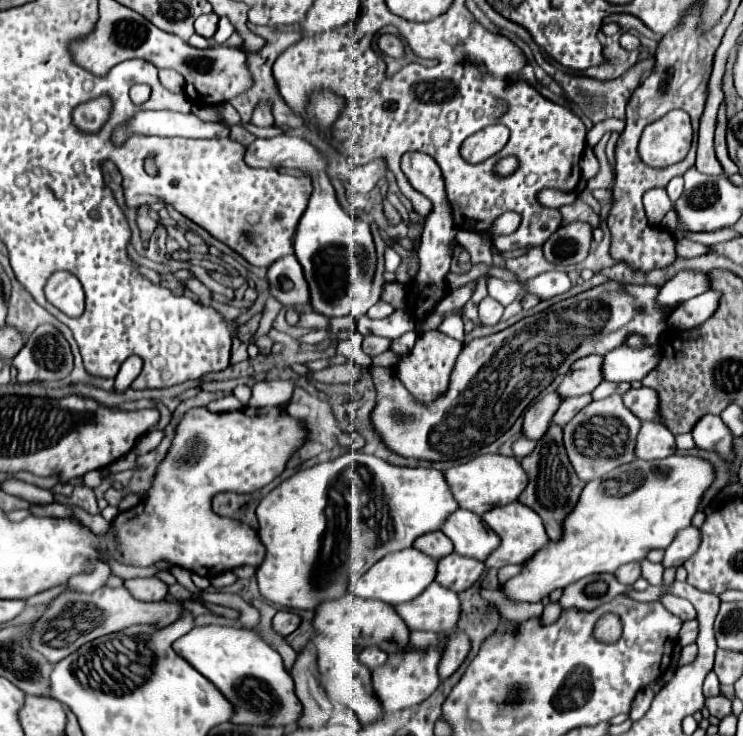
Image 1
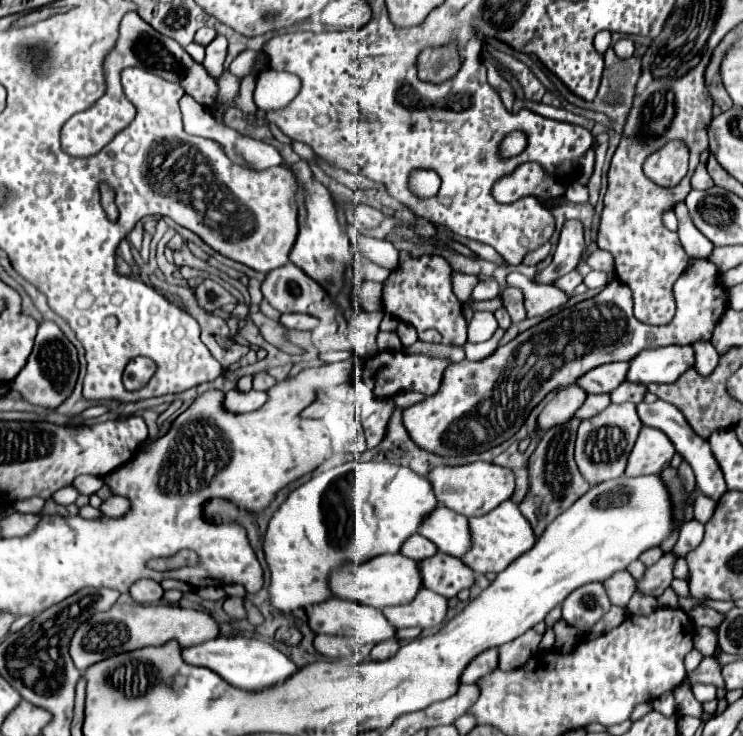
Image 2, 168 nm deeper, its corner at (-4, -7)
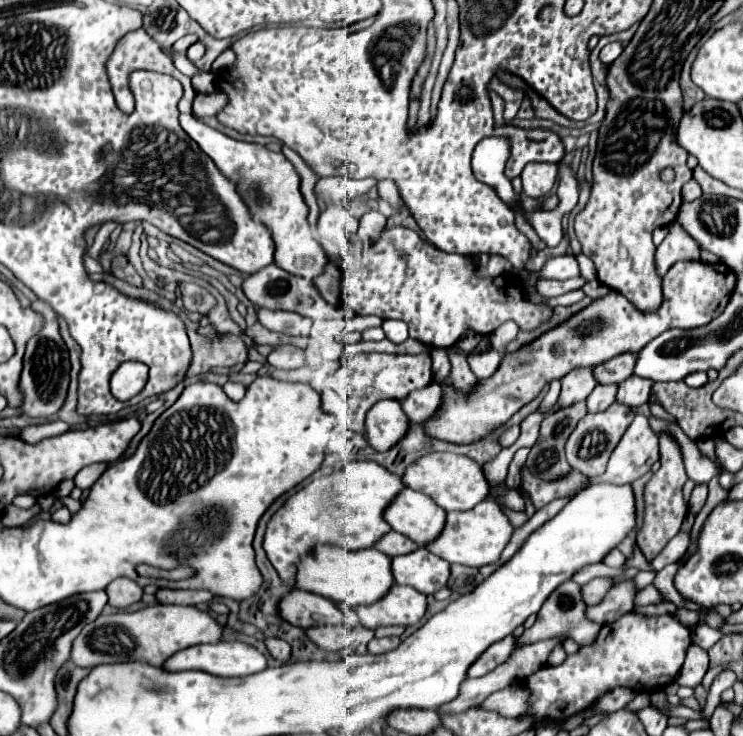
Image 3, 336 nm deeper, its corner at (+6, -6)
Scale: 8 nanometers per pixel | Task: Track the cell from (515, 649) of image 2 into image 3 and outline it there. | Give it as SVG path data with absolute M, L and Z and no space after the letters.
M566 581L564 585L560 585L560 589L556 589L556 593L552 593L552 597L548 597L548 601L544 601L536 623L530 629L526 629L520 637L516 637L516 647L532 645L536 641L546 641L552 637L572 637L578 645L590 645L596 639L596 633L602 625L586 617L586 607L588 605L582 599L582 585Z

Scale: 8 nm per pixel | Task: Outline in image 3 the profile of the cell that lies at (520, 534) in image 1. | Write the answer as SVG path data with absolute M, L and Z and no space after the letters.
M486 499L478 503L474 509L468 511L452 511L448 513L446 527L440 533L440 537L434 541L434 545L426 545L426 549L448 563L468 565L468 567L482 567L490 563L498 563L504 547L508 545L510 537L514 533L514 527L510 519L504 515L500 505L492 499Z

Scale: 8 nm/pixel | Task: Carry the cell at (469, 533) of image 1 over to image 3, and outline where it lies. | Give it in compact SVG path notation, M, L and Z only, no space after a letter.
M404 489L398 501L386 509L386 521L420 547L430 545L446 525L446 511L428 495Z

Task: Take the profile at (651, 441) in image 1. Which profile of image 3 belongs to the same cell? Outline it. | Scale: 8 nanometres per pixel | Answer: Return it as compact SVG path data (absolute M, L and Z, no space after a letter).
M636 415L632 425L622 435L618 447L614 449L608 469L604 475L592 479L592 483L632 483L646 475L650 467L660 459L658 451L658 435L650 429L648 419L644 415Z

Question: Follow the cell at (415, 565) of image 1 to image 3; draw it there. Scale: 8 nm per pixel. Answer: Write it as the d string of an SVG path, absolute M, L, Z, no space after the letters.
M324 545L324 549L316 549L316 553L308 553L308 557L304 557L300 563L298 581L300 589L324 595L336 603L346 603L348 607L372 605L380 601L380 597L384 597L394 585L392 559L374 547L352 553L340 547L332 549L330 545Z

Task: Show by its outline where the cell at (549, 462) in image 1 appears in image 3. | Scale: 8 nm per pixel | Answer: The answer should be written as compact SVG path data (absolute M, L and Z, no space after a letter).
M584 401L546 415L546 419L540 425L540 437L526 459L526 467L532 475L544 481L556 481L570 473L570 465L564 457L564 443L584 415Z

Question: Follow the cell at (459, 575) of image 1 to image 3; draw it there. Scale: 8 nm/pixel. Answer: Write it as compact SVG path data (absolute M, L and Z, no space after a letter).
M420 547L410 555L400 555L392 559L392 573L398 585L410 585L424 595L434 595L446 587L450 579L450 565L442 557L428 553Z

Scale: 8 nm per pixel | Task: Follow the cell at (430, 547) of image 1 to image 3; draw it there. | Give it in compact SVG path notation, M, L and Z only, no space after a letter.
M390 531L386 533L386 537L382 537L376 545L374 545L378 551L390 555L390 557L396 557L396 555L406 555L406 553L412 553L418 549L418 545L408 539L406 535L402 533L396 533L396 531Z

